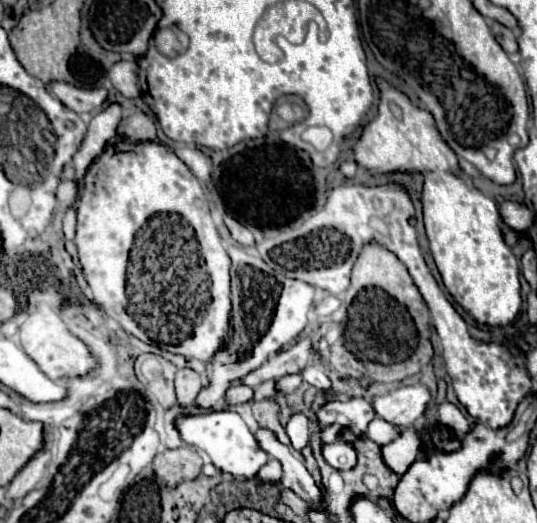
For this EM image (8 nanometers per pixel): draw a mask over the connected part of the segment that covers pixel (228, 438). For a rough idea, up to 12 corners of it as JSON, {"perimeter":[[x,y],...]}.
{"perimeter":[[237,412],[181,414],[181,440],[217,468],[257,476],[267,454]]}

